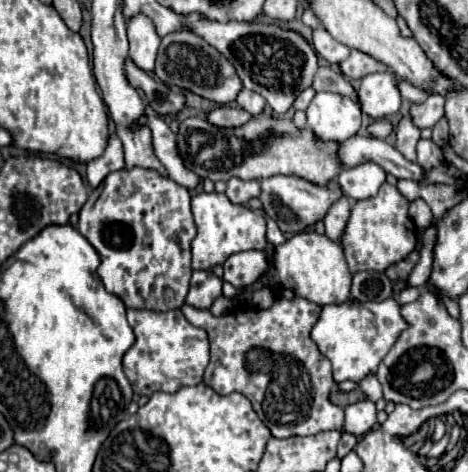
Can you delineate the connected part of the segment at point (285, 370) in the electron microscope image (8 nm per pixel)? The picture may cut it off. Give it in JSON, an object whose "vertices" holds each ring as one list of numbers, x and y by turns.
{"vertices":[[294,296,292,300,278,298,268,310,238,310,224,316,214,316,210,310,190,308,184,304,182,314,194,326,200,326,208,332,210,338,210,364,204,372,204,384,216,390,218,394,240,392,250,402,260,420,270,428,272,436,288,438,294,434,308,436,318,434,322,430,342,430,344,422,344,408,330,402,330,390,334,386,332,366,330,362,318,352,318,346,310,338,312,326,318,322,322,308,306,298]]}

